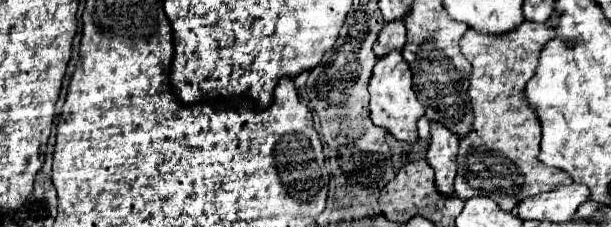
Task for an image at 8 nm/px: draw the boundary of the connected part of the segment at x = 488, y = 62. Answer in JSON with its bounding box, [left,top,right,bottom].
[453,20,571,210]

